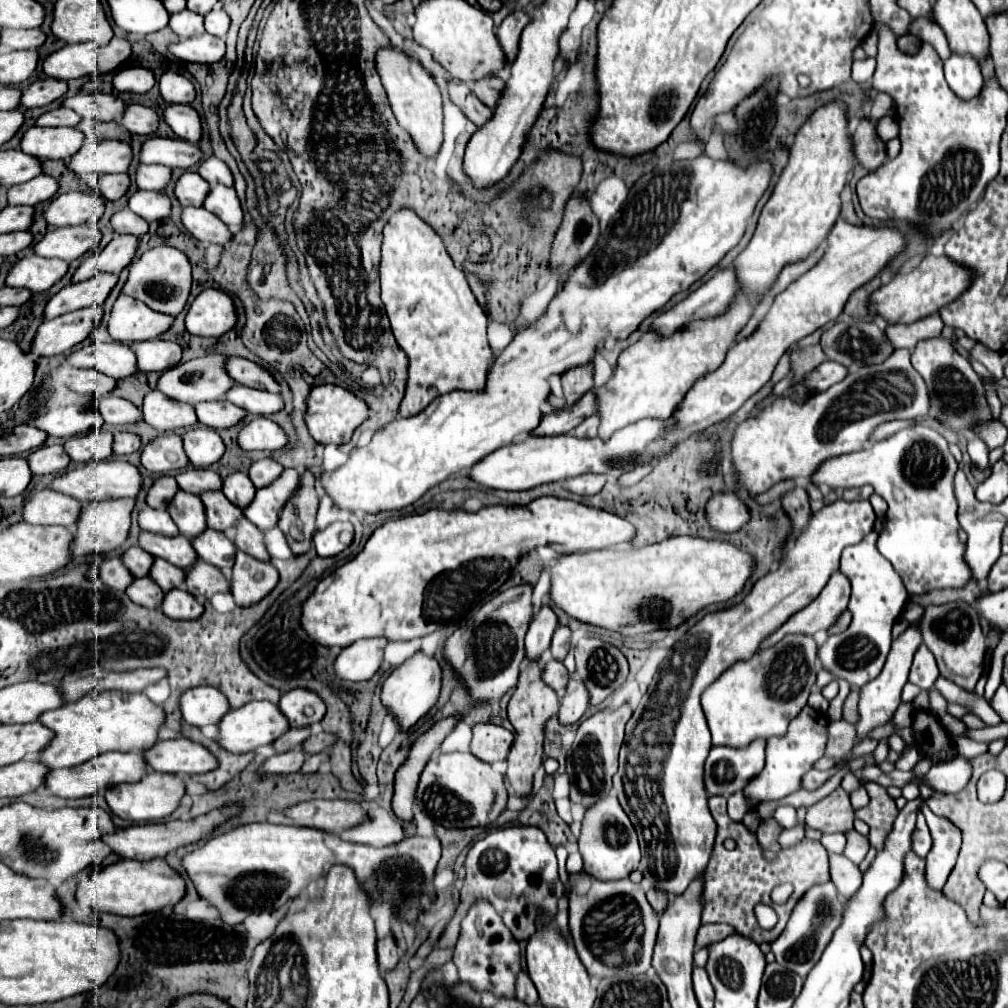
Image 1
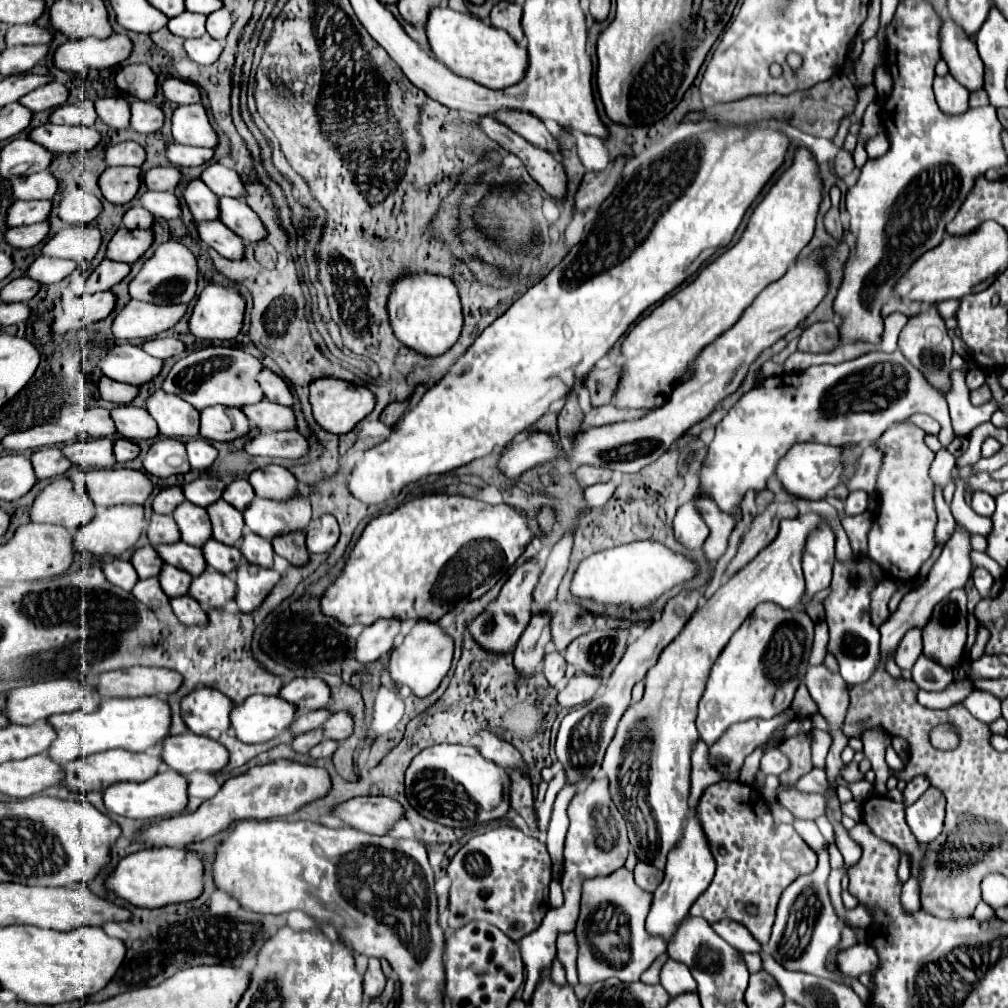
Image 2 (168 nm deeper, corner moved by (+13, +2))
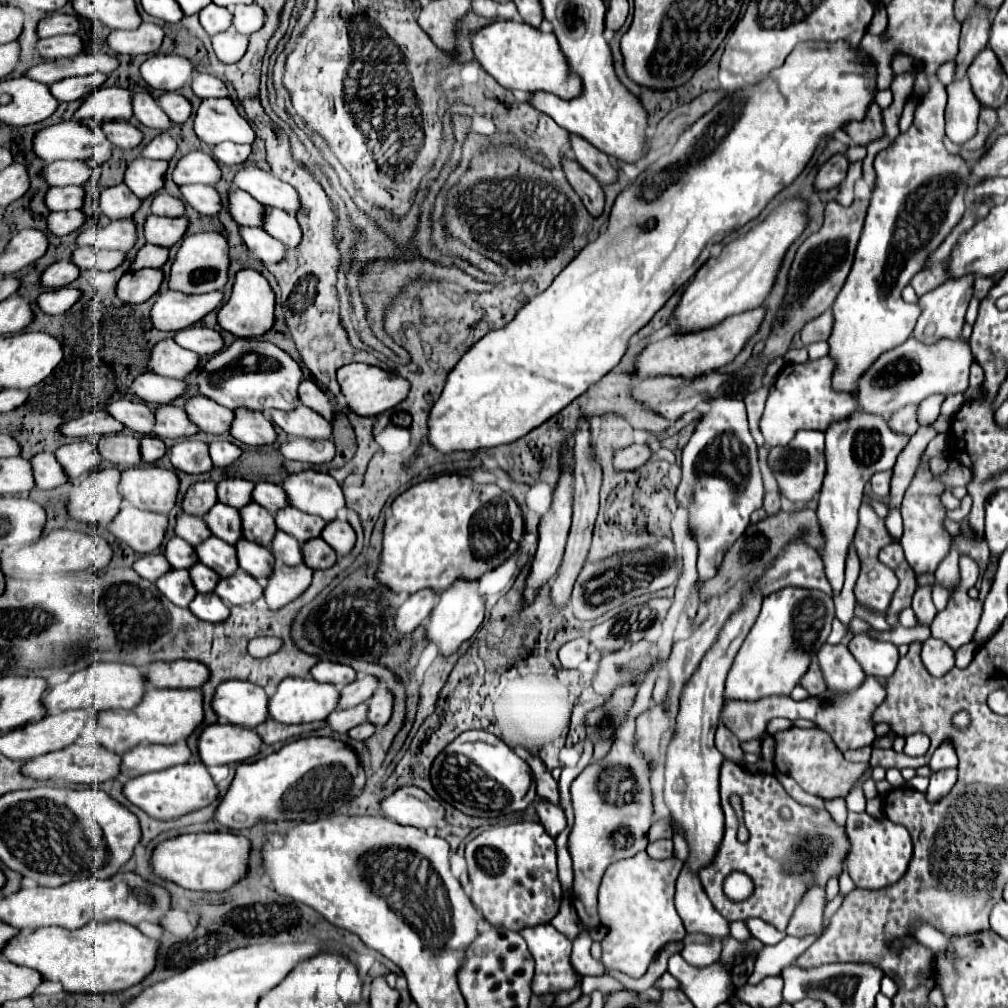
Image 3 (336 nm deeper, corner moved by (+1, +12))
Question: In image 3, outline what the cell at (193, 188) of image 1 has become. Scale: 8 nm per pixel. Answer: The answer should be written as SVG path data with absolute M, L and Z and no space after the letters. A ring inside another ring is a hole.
M232 190L230 192L230 212L234 220L240 226L254 226L262 228L264 226L264 206L250 198L248 192L244 190Z

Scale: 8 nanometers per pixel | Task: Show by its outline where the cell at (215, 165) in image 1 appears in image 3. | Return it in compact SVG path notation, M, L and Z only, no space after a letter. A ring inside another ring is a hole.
M242 166L234 182L240 190L246 190L252 198L256 198L266 206L286 210L292 216L300 210L300 196L296 194L296 190L290 184L282 182L280 178L272 176L270 172Z

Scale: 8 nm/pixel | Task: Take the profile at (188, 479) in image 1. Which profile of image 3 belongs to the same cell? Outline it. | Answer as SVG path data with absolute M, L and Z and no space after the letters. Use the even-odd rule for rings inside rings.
M242 478L222 480L218 484L218 498L220 498L220 502L240 510L244 504L252 502L252 486L256 486L256 484L250 480L242 480Z

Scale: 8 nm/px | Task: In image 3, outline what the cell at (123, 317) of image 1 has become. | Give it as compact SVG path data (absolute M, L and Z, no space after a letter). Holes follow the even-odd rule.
M162 290L156 304L150 310L152 322L158 330L184 330L200 322L208 312L216 310L224 298L224 292L210 292L204 296L188 296L174 290Z

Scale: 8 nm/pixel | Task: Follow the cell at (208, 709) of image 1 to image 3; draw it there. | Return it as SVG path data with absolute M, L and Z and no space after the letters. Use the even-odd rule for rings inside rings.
M230 680L230 682L224 682L224 684L218 686L216 696L212 700L212 708L220 716L220 722L254 728L256 724L268 720L268 694L264 692L264 688L260 688L256 684L248 684L248 682L240 682L240 680Z

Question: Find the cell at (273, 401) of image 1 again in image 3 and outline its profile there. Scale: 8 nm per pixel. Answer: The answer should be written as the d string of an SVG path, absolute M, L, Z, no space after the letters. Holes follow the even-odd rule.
M298 406L292 412L272 410L272 420L290 436L324 438L324 440L332 438L332 424L306 406Z

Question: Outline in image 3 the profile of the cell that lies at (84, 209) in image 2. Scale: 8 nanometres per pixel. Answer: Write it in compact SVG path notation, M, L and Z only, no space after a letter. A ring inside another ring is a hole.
M118 184L102 190L96 210L102 216L118 220L118 218L132 218L140 208L140 204L142 200L136 198L136 194L132 194L132 190L128 190L126 184Z

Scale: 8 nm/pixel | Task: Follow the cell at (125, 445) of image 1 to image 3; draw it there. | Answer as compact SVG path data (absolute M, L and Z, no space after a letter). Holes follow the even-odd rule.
M144 436L140 440L140 452L142 452L142 460L146 464L152 464L166 454L166 444L156 436Z

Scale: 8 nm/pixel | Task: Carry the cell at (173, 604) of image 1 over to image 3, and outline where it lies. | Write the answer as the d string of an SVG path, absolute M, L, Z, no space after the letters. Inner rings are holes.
M214 592L198 594L192 600L190 610L194 616L198 616L200 620L206 620L206 622L224 622L230 616L228 606L220 598L216 598Z

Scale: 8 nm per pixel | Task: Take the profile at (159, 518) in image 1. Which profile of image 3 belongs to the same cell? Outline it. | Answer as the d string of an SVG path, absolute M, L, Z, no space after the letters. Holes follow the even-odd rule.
M180 514L176 518L176 526L174 532L184 538L186 542L190 542L192 546L198 546L200 542L208 540L208 536L212 536L212 532L208 530L204 518L198 516L190 516L190 514Z

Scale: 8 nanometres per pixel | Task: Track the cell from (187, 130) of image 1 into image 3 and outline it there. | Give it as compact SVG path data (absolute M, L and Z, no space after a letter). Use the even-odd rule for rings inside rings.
M230 98L204 100L198 108L194 130L196 136L208 146L216 146L220 142L252 144L256 140L250 122L240 116L238 108Z

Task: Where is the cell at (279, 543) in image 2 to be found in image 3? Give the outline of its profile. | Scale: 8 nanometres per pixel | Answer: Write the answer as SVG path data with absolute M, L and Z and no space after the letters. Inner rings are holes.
M314 538L312 542L304 544L304 564L312 570L326 570L336 564L336 552L322 540Z

